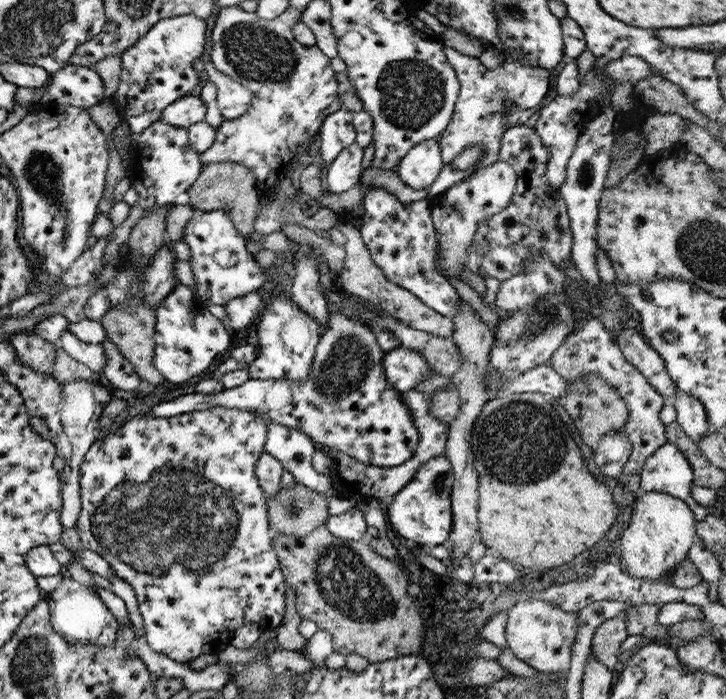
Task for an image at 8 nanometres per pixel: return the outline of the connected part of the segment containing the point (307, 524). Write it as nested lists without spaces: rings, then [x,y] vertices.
[[[293,483],[289,488],[280,487],[273,497],[265,498],[268,526],[275,527],[279,535],[302,537],[327,521],[328,498],[320,492],[307,488],[304,484]]]

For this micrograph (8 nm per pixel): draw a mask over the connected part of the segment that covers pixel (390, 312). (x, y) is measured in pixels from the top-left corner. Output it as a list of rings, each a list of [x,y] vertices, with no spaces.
[[[337,215],[336,223],[333,227],[336,227],[346,238],[342,246],[345,250],[343,266],[341,273],[339,273],[337,277],[337,283],[341,290],[347,294],[357,296],[360,301],[366,304],[371,304],[371,306],[383,310],[387,316],[395,318],[397,322],[405,324],[407,328],[423,330],[423,332],[429,332],[433,334],[433,336],[445,338],[451,336],[451,333],[453,333],[453,324],[449,318],[425,306],[415,295],[389,281],[389,279],[383,275],[383,271],[373,264],[359,231],[357,231],[353,225],[347,223],[346,216]]]

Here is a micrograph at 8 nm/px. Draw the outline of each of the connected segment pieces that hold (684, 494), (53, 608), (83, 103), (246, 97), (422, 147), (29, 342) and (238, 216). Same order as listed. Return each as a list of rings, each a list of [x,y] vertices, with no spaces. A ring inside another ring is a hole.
[[[671,440],[647,458],[639,478],[640,490],[655,490],[683,500],[691,508],[695,524],[708,516],[708,509],[691,498],[692,470]]]
[[[64,574],[63,579],[59,582],[61,583],[55,589],[44,594],[48,604],[50,625],[53,630],[69,644],[111,648],[113,646],[111,642],[115,642],[118,624],[115,622],[113,614],[107,610],[107,607],[98,598],[96,592]]]
[[[65,64],[52,74],[45,88],[37,92],[36,100],[88,109],[101,102],[103,91],[101,79],[92,68]]]
[[[210,61],[204,62],[204,75],[206,80],[213,82],[213,86],[217,88],[215,102],[223,119],[239,118],[247,112],[251,102],[251,91],[215,70]]]
[[[433,138],[415,144],[399,160],[393,173],[405,186],[413,190],[426,190],[442,166],[439,146],[436,138]]]
[[[29,331],[15,333],[9,337],[9,341],[21,365],[31,368],[33,372],[53,376],[51,361],[53,361],[55,342],[49,343]]]
[[[203,164],[197,179],[187,188],[189,206],[196,212],[209,213],[213,210],[223,210],[233,222],[235,230],[241,235],[253,232],[253,219],[257,213],[258,196],[256,183],[250,170],[245,170],[239,164]]]

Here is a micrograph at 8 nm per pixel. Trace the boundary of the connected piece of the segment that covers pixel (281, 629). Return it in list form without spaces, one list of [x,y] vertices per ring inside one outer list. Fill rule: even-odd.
[[[286,586],[284,598],[285,614],[281,624],[275,628],[275,640],[278,649],[297,652],[305,646],[306,639],[297,630],[301,617],[295,612],[295,602],[293,602],[291,586]]]

